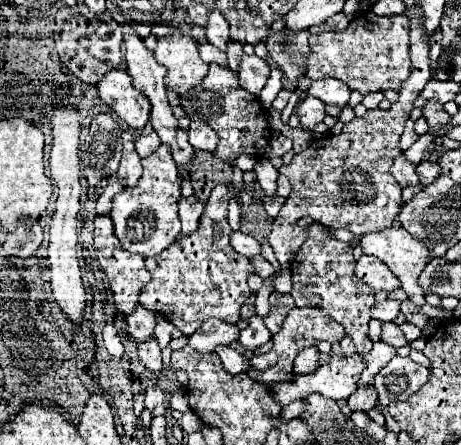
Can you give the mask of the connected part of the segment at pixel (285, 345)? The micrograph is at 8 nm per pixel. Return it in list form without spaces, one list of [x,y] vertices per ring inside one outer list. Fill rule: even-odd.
[[[292,308],[282,324],[282,330],[272,338],[274,342],[274,350],[278,352],[278,364],[270,370],[264,370],[264,372],[258,372],[258,370],[248,370],[250,378],[262,382],[262,384],[268,384],[268,386],[274,386],[278,382],[288,382],[290,376],[292,376],[292,364],[294,364],[294,358],[298,356],[298,352],[302,348],[308,348],[308,346],[314,346],[322,340],[328,340],[328,342],[340,342],[342,336],[344,336],[344,328],[342,324],[338,324],[336,320],[332,320],[326,312],[318,310],[318,308]]]

